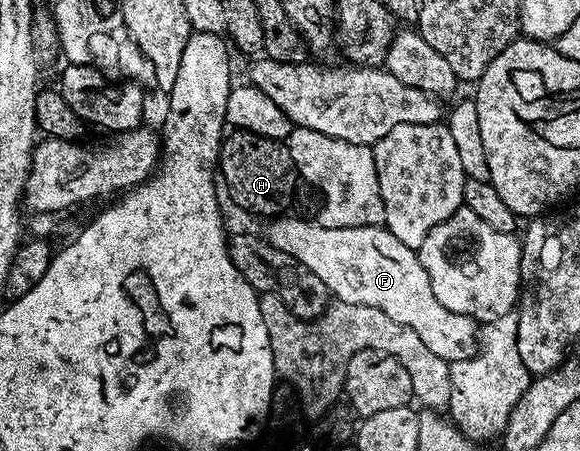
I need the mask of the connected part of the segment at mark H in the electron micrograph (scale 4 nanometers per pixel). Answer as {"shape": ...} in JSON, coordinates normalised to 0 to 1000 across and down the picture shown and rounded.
{"shape":[[[397,288],[381,313],[379,370],[379,404],[384,415],[388,404],[397,437],[419,466],[462,481],[484,481],[497,470],[491,466],[505,441],[505,412],[516,406],[516,390],[497,324],[486,310],[447,304],[447,295],[431,290]]]}

